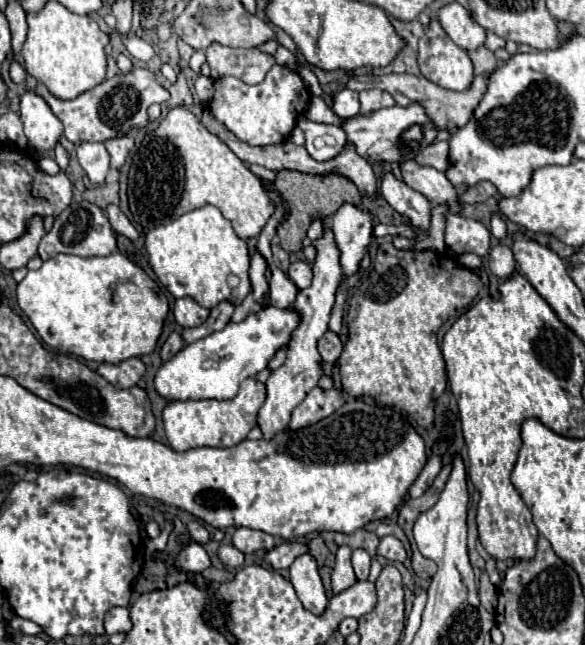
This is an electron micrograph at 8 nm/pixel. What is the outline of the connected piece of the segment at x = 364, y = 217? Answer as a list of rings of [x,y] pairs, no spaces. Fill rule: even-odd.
[[[344,204],[332,216],[332,232],[336,244],[342,252],[340,262],[344,276],[350,276],[358,270],[358,262],[362,260],[366,246],[372,240],[374,214],[370,210],[362,210],[356,204]]]

